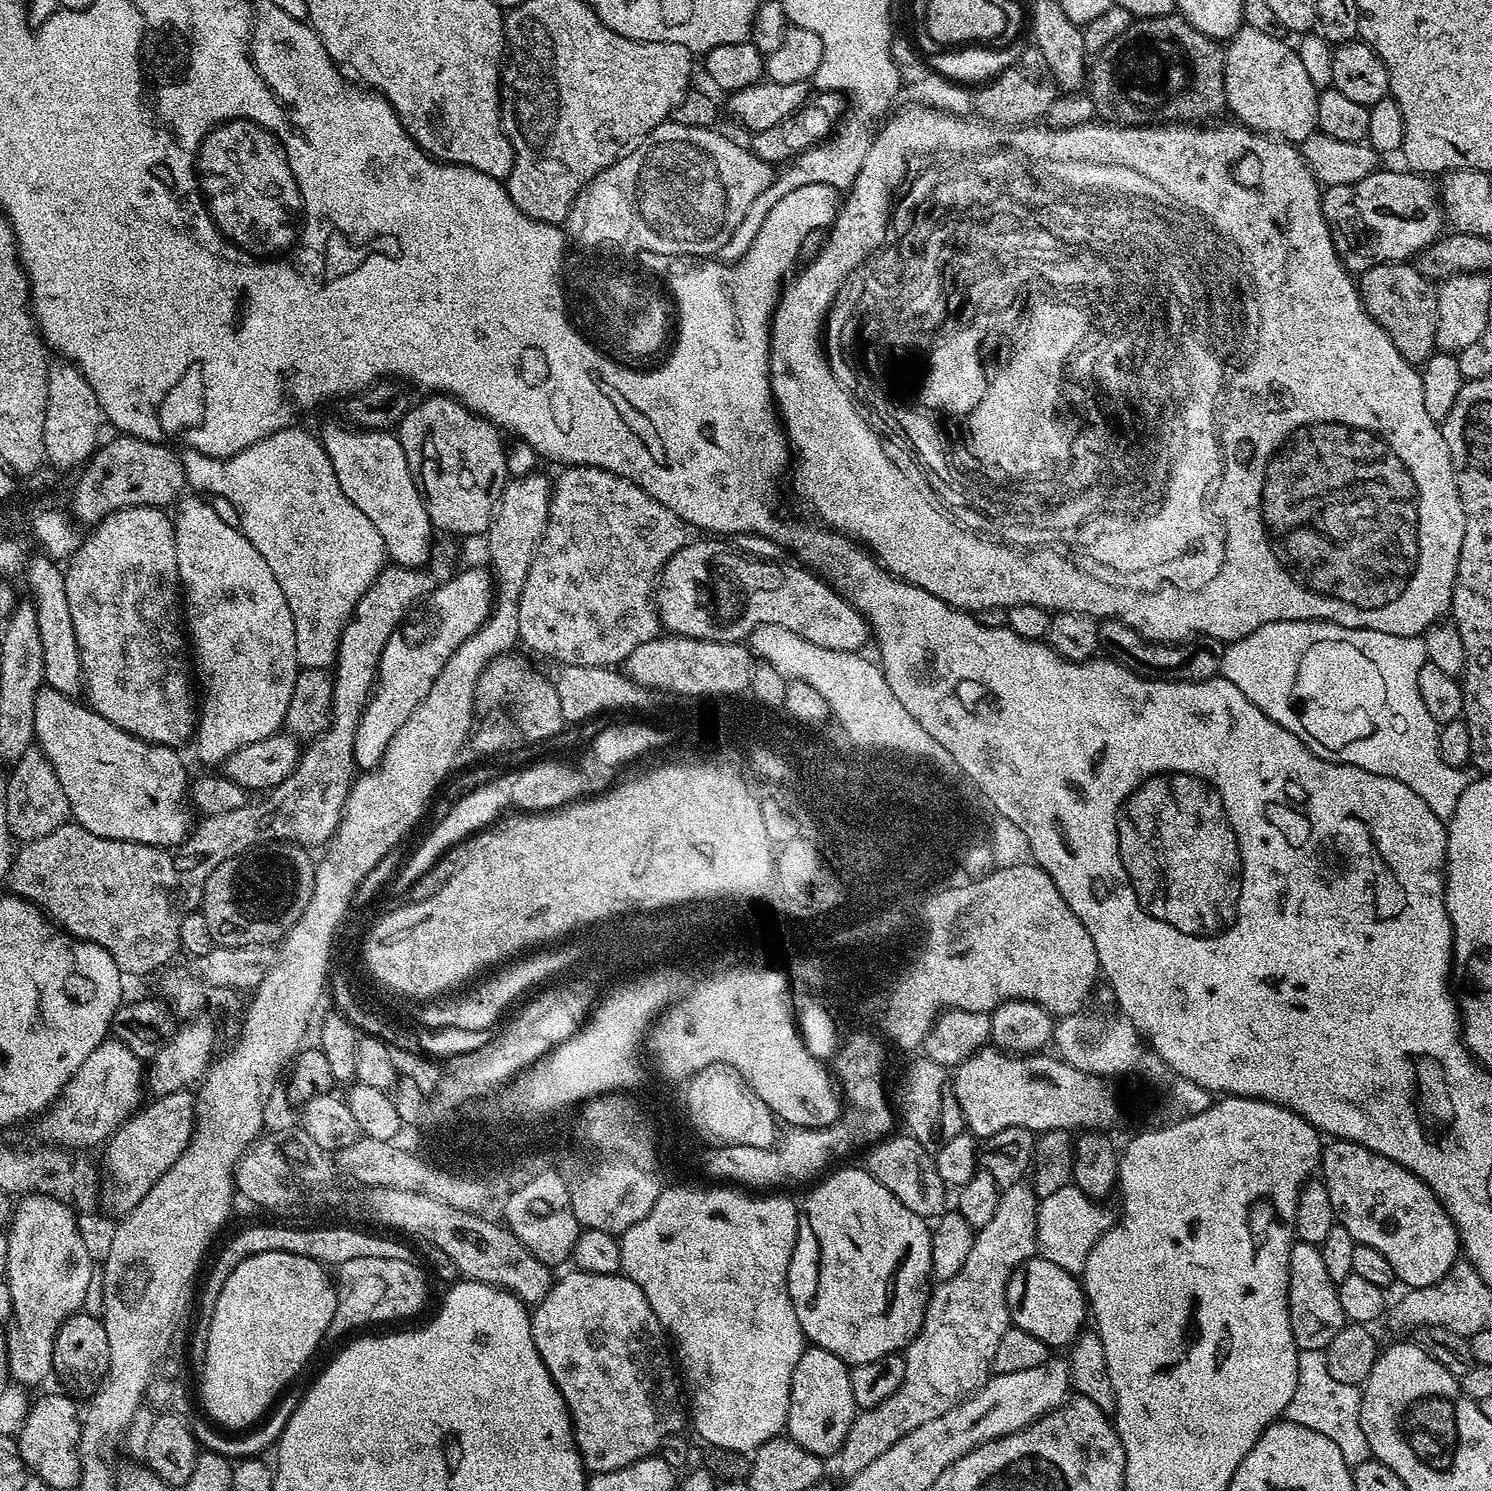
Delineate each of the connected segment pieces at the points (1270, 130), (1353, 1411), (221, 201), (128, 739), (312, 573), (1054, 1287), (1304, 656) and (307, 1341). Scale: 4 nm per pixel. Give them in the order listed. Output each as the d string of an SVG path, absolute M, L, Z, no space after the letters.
M1243 26L1239 28L1226 44L1224 85L1227 111L1233 112L1239 123L1254 132L1263 132L1298 146L1311 132L1317 131L1318 85L1310 82L1295 47L1280 36L1262 34Z
M1301 1349L1298 1358L1298 1384L1285 1412L1285 1419L1307 1429L1317 1430L1338 1447L1349 1467L1355 1468L1371 1457L1369 1442L1361 1426L1361 1398L1357 1386L1334 1380L1322 1350Z
M242 119L226 120L216 125L205 136L196 152L196 178L212 221L220 229L221 236L235 247L263 258L271 252L280 252L283 248L291 249L297 243L302 227L304 200L290 170L284 142L268 128L255 124L252 120Z
M44 686L35 694L36 701L30 704L30 716L36 731L35 743L46 754L50 766L54 766L58 782L62 782L62 790L68 799L68 811L75 823L102 838L129 840L169 850L188 839L194 824L194 819L188 813L190 777L177 749L167 748L165 744L148 744L142 738L114 726L114 722L102 718L102 714L92 707L83 703L80 705L79 699L54 688Z
M293 426L278 430L258 442L254 442L254 446L243 448L238 454L223 458L207 456L193 448L184 448L180 456L180 462L184 468L184 479L187 487L193 493L207 494L209 497L230 498L230 502L234 502L240 519L240 531L254 546L254 550L258 550L258 554L262 554L262 558L266 558L266 566L270 566L274 578L278 578L278 586L282 586L282 594L286 594L286 606L290 606L290 614L294 618L297 665L301 669L322 668L328 670L335 665L340 635L347 626L352 612L358 606L362 594L366 594L366 590L370 590L370 586L376 581L380 571L386 567L386 553L382 542L382 534L378 534L378 530L374 530L374 522L370 522L370 518L366 518L366 514L362 514L362 510L358 510L358 506L354 506L354 502L350 502L350 498L346 498L346 494L342 494L342 486L338 486L338 477L334 475L334 466L330 466L330 458L326 454L323 443L317 437L315 440L306 429L300 427Z
M1039 1254L1012 1271L1006 1298L1009 1321L1015 1327L1026 1330L1026 1334L1034 1334L1034 1338L1052 1350L1067 1349L1085 1327L1084 1319L1087 1321L1090 1316L1081 1281Z
M1279 620L1270 622L1266 626L1258 626L1258 630L1248 632L1246 638L1231 641L1225 647L1224 657L1221 658L1219 675L1225 680L1234 682L1234 686L1238 686L1238 690L1242 690L1242 694L1246 694L1246 698L1250 698L1250 702L1254 702L1254 706L1262 710L1262 714L1278 722L1278 726L1290 730L1290 734L1300 739L1318 758L1335 764L1358 766L1370 774L1378 774L1394 782L1402 782L1402 786L1410 786L1410 790L1414 790L1414 794L1418 794L1418 798L1422 798L1422 802L1426 802L1426 806L1430 806L1430 810L1434 810L1434 814L1438 814L1440 820L1447 822L1452 819L1454 810L1458 807L1458 798L1462 798L1462 790L1466 790L1466 786L1472 784L1473 777L1467 776L1464 768L1447 765L1440 757L1440 728L1426 711L1426 705L1422 703L1422 694L1418 694L1418 670L1422 670L1427 659L1426 646L1420 636L1399 636L1398 634L1382 634L1382 630L1347 628L1331 624L1329 620Z
M271 1252L270 1254L254 1254L254 1258L246 1258L226 1278L226 1286L218 1294L218 1302L214 1306L208 1324L208 1345L204 1348L204 1373L200 1376L200 1400L204 1403L207 1419L215 1422L219 1427L229 1430L247 1430L257 1423L277 1403L278 1397L289 1387L288 1384L304 1368L304 1363L316 1352L320 1339L328 1336L328 1327L334 1318L336 1309L336 1285L333 1277L327 1276L325 1265L314 1258L302 1258L302 1254L286 1254L285 1252Z

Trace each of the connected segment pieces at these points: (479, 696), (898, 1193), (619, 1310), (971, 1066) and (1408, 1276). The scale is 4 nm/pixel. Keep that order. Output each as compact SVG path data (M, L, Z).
M505 654L494 658L478 678L476 699L479 707L500 708L503 704L512 708L516 720L520 723L519 735L523 739L529 736L542 736L549 741L558 735L566 723L563 718L563 704L559 700L559 690L551 679L549 681L540 672L535 672L522 657L517 654Z
M889 1134L871 1145L873 1148L868 1152L867 1172L878 1178L878 1182L882 1182L882 1186L886 1186L886 1190L890 1190L890 1194L894 1194L894 1198L898 1198L898 1202L906 1206L906 1210L914 1210L914 1214L925 1218L943 1216L946 1211L944 1205L946 1185L939 1176L935 1155L913 1136L896 1135Z
M579 1270L571 1271L566 1273L561 1280L559 1277L543 1299L531 1309L534 1346L546 1366L550 1378L558 1386L568 1407L568 1413L572 1416L572 1433L576 1435L576 1449L580 1451L580 1456L584 1459L585 1469L589 1473L618 1470L622 1466L630 1466L630 1462L638 1462L642 1458L653 1455L667 1436L681 1431L680 1427L686 1424L685 1409L684 1412L680 1409L682 1388L681 1385L680 1388L676 1385L677 1373L674 1371L674 1360L670 1355L670 1348L664 1345L666 1333L658 1322L644 1291L630 1277L623 1274L611 1276L610 1274L590 1274Z
M985 1046L956 1065L954 1087L967 1131L976 1138L987 1138L1007 1128L1028 1128L1036 1134L1055 1128L1081 1130L1085 1124L1101 1123L1111 1129L1118 1120L1113 1111L1118 1096L1112 1093L1108 1085L1111 1083L1105 1077L1071 1068L1064 1059L1052 1056L1040 1070L1039 1055L1013 1054Z
M1329 1139L1323 1145L1320 1154L1319 1171L1322 1173L1322 1179L1326 1190L1330 1194L1330 1206L1334 1206L1334 1214L1338 1223L1346 1230L1350 1230L1350 1238L1354 1238L1357 1244L1365 1244L1378 1250L1390 1266L1393 1267L1393 1274L1397 1281L1402 1282L1409 1289L1421 1288L1422 1286L1430 1286L1434 1282L1438 1282L1446 1274L1446 1270L1450 1270L1450 1266L1454 1266L1454 1262L1461 1255L1462 1245L1460 1242L1460 1233L1456 1230L1456 1223L1450 1218L1450 1214L1442 1206L1442 1202L1430 1190L1430 1186L1426 1186L1426 1182L1422 1182L1422 1178L1418 1178L1410 1170L1406 1170L1406 1166L1402 1166L1398 1162L1394 1162L1390 1158L1386 1158L1382 1154L1378 1154L1374 1150L1370 1150L1366 1146L1362 1146L1358 1142L1350 1142L1349 1140Z

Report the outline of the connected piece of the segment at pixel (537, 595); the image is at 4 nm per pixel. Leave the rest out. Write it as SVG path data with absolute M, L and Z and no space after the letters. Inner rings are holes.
M574 464L563 469L564 472L552 484L552 499L548 501L548 525L544 531L544 537L536 547L534 558L530 562L530 574L526 574L526 586L522 588L520 605L518 606L518 630L520 631L519 643L525 644L532 652L545 656L548 660L557 660L560 666L572 665L574 667L604 667L623 665L628 654L633 653L642 642L648 642L661 635L662 616L652 605L652 587L656 584L656 575L664 568L664 563L675 557L676 551L683 548L686 543L684 521L670 510L670 506L662 506L658 498L646 494L634 482L622 478L613 472L607 472L594 466L582 466Z

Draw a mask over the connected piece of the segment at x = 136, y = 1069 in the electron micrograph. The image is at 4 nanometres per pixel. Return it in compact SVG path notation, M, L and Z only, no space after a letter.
M106 1038L86 1058L72 1076L70 1082L60 1092L59 1099L47 1109L39 1119L40 1132L49 1143L75 1148L74 1146L92 1146L103 1143L139 1109L144 1093L144 1064L134 1052L122 1046L119 1039Z

